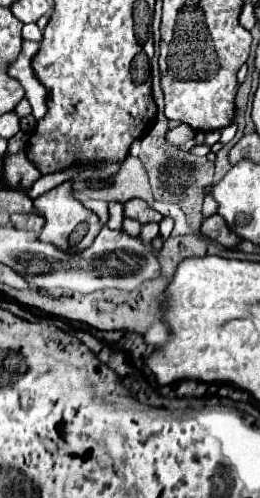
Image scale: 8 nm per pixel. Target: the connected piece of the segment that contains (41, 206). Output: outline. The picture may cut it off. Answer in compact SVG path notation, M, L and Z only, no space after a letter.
M66 180L60 186L48 190L46 194L34 200L34 206L46 218L46 226L40 232L40 240L56 244L58 248L68 248L74 228L82 222L88 224L88 232L80 240L82 246L88 244L100 230L98 216L88 210L80 200L76 200L74 180Z

